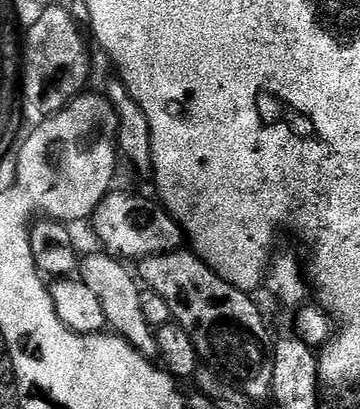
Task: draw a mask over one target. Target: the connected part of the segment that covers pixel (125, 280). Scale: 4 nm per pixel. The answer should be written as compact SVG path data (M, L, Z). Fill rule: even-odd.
M97 252L88 259L81 261L78 266L78 278L98 296L99 303L102 304L104 321L107 329L113 334L119 334L121 338L143 354L145 358L152 360L157 357L156 339L153 327L146 324L146 316L142 312L142 300L140 299L141 287L137 279L127 270L125 263L121 259L114 258L110 254ZM133 278L133 279L132 279Z

